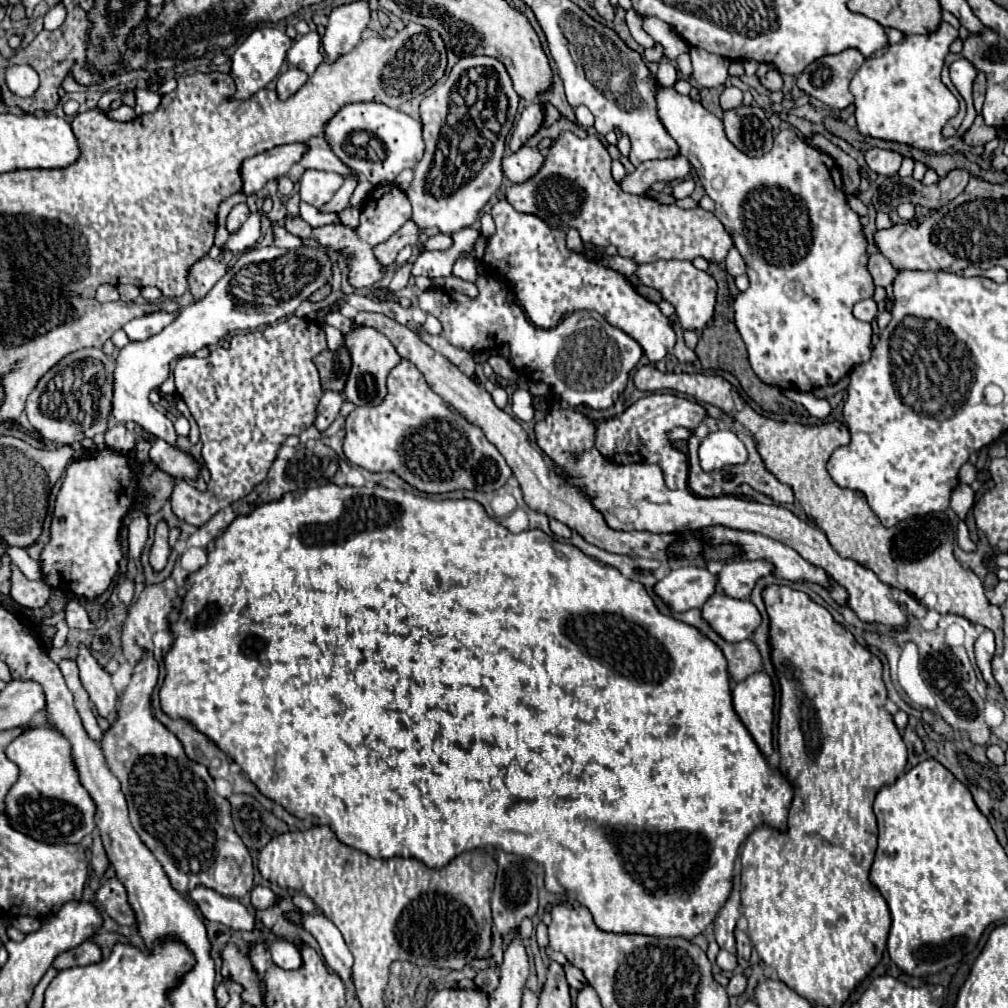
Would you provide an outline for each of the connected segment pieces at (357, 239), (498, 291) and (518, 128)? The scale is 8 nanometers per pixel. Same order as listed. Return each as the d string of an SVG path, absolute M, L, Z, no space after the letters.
M391 183L391 185L385 185L385 187L381 185L381 187L373 189L369 199L365 201L365 207L363 207L361 217L359 217L359 225L355 229L351 229L343 223L311 227L301 217L293 215L291 225L287 227L287 231L291 231L293 235L299 235L303 239L313 239L315 243L319 243L325 249L339 251L343 255L343 259L347 261L347 265L349 265L349 285L355 287L355 289L363 289L363 287L371 287L373 283L383 279L383 275L389 271L389 267L385 267L377 261L377 257L373 253L375 245L387 241L409 219L411 219L409 199L405 197L405 191L401 191L395 183Z
M481 277L477 283L477 289L479 289L479 295L475 299L469 299L457 291L429 289L419 295L419 307L423 309L423 313L435 315L443 323L443 337L459 349L475 353L475 351L487 349L491 345L491 339L495 343L509 343L511 363L515 365L515 369L521 375L525 375L527 379L535 379L535 381L543 381L543 383L551 385L551 389L555 393L559 393L561 399L567 401L571 407L583 405L583 407L591 407L591 409L609 409L615 403L615 399L623 393L629 371L637 365L637 361L643 355L641 345L633 337L629 337L621 329L609 325L595 311L575 311L575 313L567 315L567 319L563 319L557 327L545 331L545 329L535 327L525 317L525 313L521 311L519 305L511 305L505 301L507 285L503 281L493 279L493 277Z
M533 103L529 107L525 107L525 111L521 113L517 125L515 125L515 131L513 131L513 137L509 141L509 149L511 151L517 151L519 147L523 147L523 143L537 133L537 129L541 127L543 123L543 105L541 103Z

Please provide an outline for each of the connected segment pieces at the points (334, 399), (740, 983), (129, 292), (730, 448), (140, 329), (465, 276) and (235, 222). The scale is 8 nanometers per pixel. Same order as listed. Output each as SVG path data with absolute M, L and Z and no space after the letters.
M325 391L321 401L319 401L319 407L317 407L317 419L315 419L315 427L319 431L325 431L339 415L339 409L343 407L345 403L345 397L343 393L333 393L333 391Z
M743 973L733 975L731 981L729 981L729 985L727 985L727 993L729 995L741 995L745 989L747 989L747 977Z
M119 285L117 289L119 289L119 295L121 295L121 301L127 301L127 303L135 301L141 295L141 291L135 285Z
M703 441L699 449L701 467L705 471L723 469L725 465L739 465L747 461L747 451L741 441Z
M157 311L157 313L149 313L145 317L137 317L133 321L129 321L123 331L127 333L127 337L131 341L145 341L149 339L151 335L159 333L163 327L167 327L171 321L177 319L177 313L167 313L167 311Z
M461 257L461 259L455 263L453 275L459 277L459 279L463 279L463 281L473 281L473 283L477 283L477 279L479 279L477 265L475 265L475 261L469 259L469 257Z
M239 203L239 205L235 205L235 207L231 209L229 217L227 217L227 229L229 229L229 231L237 231L237 229L243 225L243 221L247 219L247 215L249 215L249 207L247 207L247 203Z

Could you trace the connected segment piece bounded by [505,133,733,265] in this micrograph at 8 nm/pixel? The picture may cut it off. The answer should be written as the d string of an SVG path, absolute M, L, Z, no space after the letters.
M561 133L551 145L541 171L523 185L507 187L505 197L517 211L533 213L551 227L575 227L585 243L601 249L615 245L621 257L629 257L639 265L669 259L693 261L695 257L721 263L733 247L727 229L711 211L701 207L687 211L677 205L661 205L649 197L623 193L611 177L607 147L593 135L579 139L573 133Z

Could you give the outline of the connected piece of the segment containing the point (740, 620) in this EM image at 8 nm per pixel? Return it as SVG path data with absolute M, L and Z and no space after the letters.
M719 591L705 601L701 615L703 621L707 621L709 627L729 643L747 639L761 623L761 615L749 599L733 599Z

